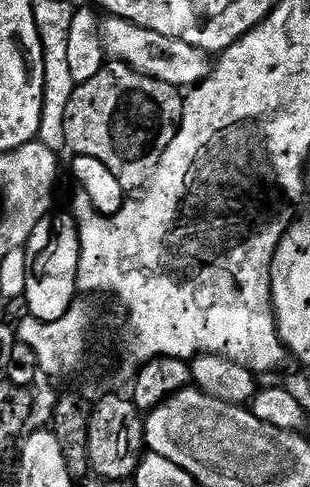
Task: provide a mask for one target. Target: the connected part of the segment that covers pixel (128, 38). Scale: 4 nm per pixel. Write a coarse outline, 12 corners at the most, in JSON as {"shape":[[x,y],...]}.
{"shape":[[123,18],[102,22],[113,61],[179,88],[212,73],[211,55]]}

